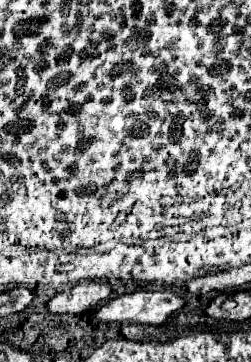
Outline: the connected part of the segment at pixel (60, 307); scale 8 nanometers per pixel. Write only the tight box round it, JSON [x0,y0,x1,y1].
[47,281,111,315]

